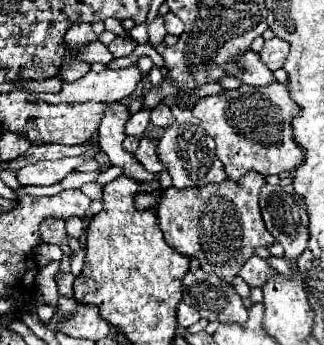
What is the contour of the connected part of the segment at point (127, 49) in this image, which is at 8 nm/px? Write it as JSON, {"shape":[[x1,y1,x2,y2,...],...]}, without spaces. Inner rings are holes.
{"shape":[[115,36,115,40,109,44,109,50,113,50,115,58,121,58,121,56,129,56,133,50,135,50,137,42,129,36]]}

